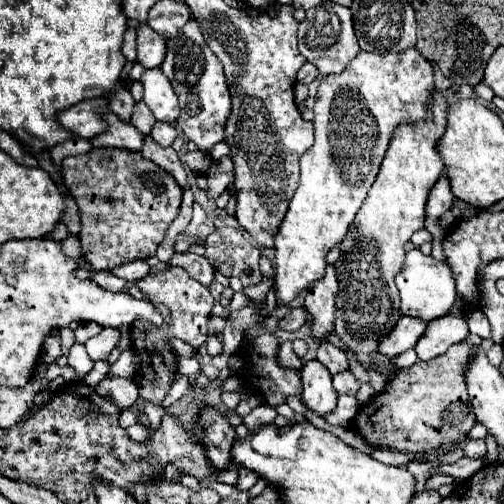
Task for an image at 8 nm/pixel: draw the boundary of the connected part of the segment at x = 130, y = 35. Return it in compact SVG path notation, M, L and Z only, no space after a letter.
M127 29L127 33L125 33L123 55L125 55L129 61L135 61L135 29Z

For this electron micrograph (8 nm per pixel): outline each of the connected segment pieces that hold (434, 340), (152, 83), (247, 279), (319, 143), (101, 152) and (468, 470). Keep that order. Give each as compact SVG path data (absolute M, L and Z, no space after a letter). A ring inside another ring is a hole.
M445 315L429 323L415 349L421 361L429 361L435 355L443 355L451 345L465 341L467 335L469 331L461 315Z
M149 69L143 73L141 83L145 87L143 101L153 111L155 119L173 125L179 117L179 103L171 81L163 75L161 69Z
M215 229L205 239L205 257L217 273L239 277L245 287L259 283L261 251L239 229Z
M407 49L403 53L369 53L361 51L343 73L327 75L315 97L315 143L301 157L301 183L295 191L289 209L275 233L275 279L273 291L277 297L277 307L289 305L303 289L307 289L313 281L325 277L327 253L331 247L343 241L349 227L355 221L359 207L363 205L367 191L375 183L377 171L381 167L383 155L391 143L391 135L395 127L403 123L417 123L427 117L427 107L431 93L435 89L433 67L427 59L423 59L415 49Z
M97 147L83 155L65 157L61 163L61 173L65 187L79 207L79 239L85 251L85 261L93 269L111 271L123 261L127 263L133 259L149 259L155 255L157 245L165 239L169 225L179 213L183 195L181 187L167 171L143 159L141 153ZM109 229L117 229L119 235L109 235ZM103 239L105 245L99 247L97 243L103 243Z
M463 457L463 459L459 459L457 463L451 463L451 465L439 465L437 469L435 469L435 473L449 473L449 475L453 475L453 477L459 477L459 479L469 479L475 471L479 471L479 469L483 469L485 467L485 459L467 459L467 457Z

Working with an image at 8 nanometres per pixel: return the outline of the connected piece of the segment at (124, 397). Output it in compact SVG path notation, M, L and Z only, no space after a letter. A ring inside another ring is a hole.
M107 375L103 381L99 381L99 385L95 387L95 391L101 395L101 397L107 397L111 399L121 411L131 407L139 395L137 395L137 385L133 379L125 379L125 377L113 377L113 375Z

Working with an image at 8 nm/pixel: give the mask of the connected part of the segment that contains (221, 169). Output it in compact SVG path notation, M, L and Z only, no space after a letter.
M221 157L219 161L213 161L213 165L207 173L209 199L217 199L233 183L233 179L235 179L235 165L233 165L231 157Z

